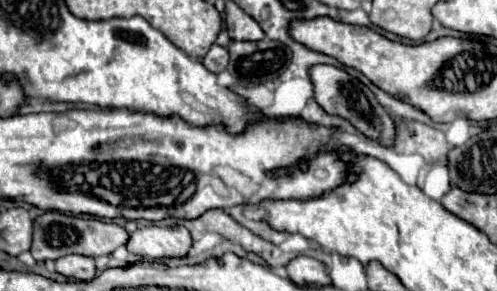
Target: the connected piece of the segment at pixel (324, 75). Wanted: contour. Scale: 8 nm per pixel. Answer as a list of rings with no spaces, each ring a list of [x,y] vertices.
[[[314,64],[314,66],[310,66],[308,72],[310,72],[310,80],[314,84],[314,100],[328,114],[342,116],[342,118],[350,120],[368,138],[374,138],[374,140],[382,142],[384,146],[392,146],[394,136],[396,136],[394,122],[392,122],[390,114],[378,104],[376,96],[370,92],[368,86],[364,86],[360,80],[350,76],[346,70],[336,68],[336,66],[328,66],[328,64]]]

